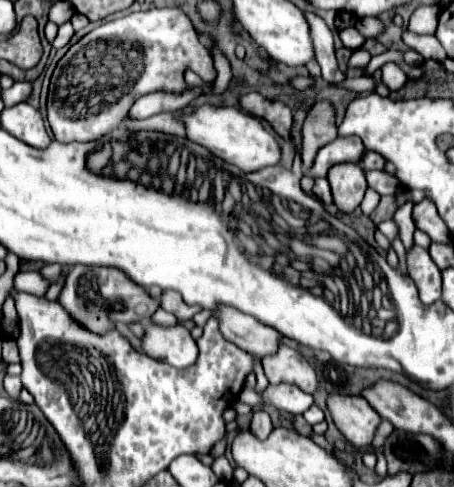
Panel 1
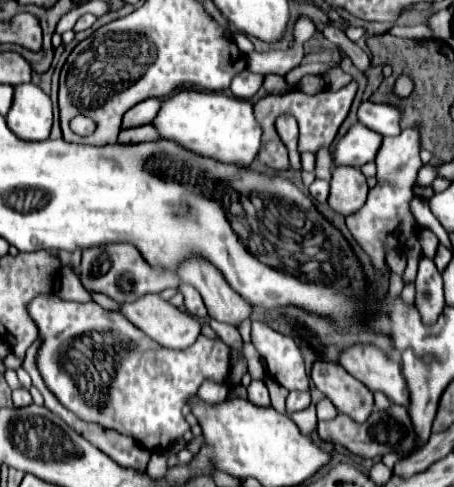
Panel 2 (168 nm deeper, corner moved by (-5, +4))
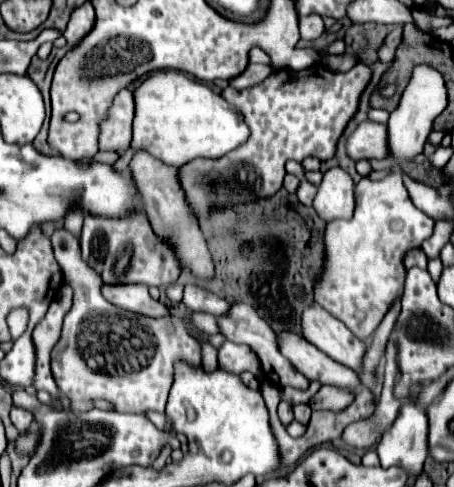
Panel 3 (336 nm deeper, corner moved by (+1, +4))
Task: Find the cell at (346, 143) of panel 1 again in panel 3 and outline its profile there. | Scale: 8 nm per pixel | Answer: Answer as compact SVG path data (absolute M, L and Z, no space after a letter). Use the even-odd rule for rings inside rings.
M363 122L353 132L353 136L347 142L347 152L359 160L359 158L387 158L389 146L387 146L387 126L377 122Z

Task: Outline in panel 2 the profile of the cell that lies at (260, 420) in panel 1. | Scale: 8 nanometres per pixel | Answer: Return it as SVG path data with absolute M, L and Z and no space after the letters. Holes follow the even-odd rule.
M253 380L247 388L249 392L249 402L253 402L255 406L259 408L269 408L271 406L271 398L269 398L269 392L267 392L267 386L263 382L257 382Z

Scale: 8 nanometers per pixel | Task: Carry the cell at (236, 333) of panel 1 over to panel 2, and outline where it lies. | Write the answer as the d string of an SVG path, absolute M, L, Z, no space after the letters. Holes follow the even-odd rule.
M191 258L179 268L179 278L181 282L191 284L199 290L211 318L235 328L243 320L251 318L251 304L247 304L235 290L231 290L231 286L213 264Z

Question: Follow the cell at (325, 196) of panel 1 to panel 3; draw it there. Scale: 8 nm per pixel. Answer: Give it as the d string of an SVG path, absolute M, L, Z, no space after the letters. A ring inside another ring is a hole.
M303 180L303 182L299 184L299 188L297 188L297 200L299 200L301 204L305 204L305 206L311 206L311 204L313 204L315 194L317 194L317 188L315 188L311 182L307 182L307 180Z

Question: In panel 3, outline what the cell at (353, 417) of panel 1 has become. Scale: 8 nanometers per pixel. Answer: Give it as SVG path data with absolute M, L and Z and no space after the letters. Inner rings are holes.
M295 332L277 334L277 346L281 354L309 380L319 380L321 384L335 384L343 388L359 388L359 378L351 368L341 366L321 352L315 344L309 344L303 336Z

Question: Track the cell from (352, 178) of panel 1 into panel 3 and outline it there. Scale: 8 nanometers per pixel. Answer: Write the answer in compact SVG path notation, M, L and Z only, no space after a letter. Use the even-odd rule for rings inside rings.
M331 168L323 174L323 182L319 184L319 192L313 200L315 212L325 220L337 220L337 218L351 218L355 200L353 200L353 180L351 176L341 168Z

